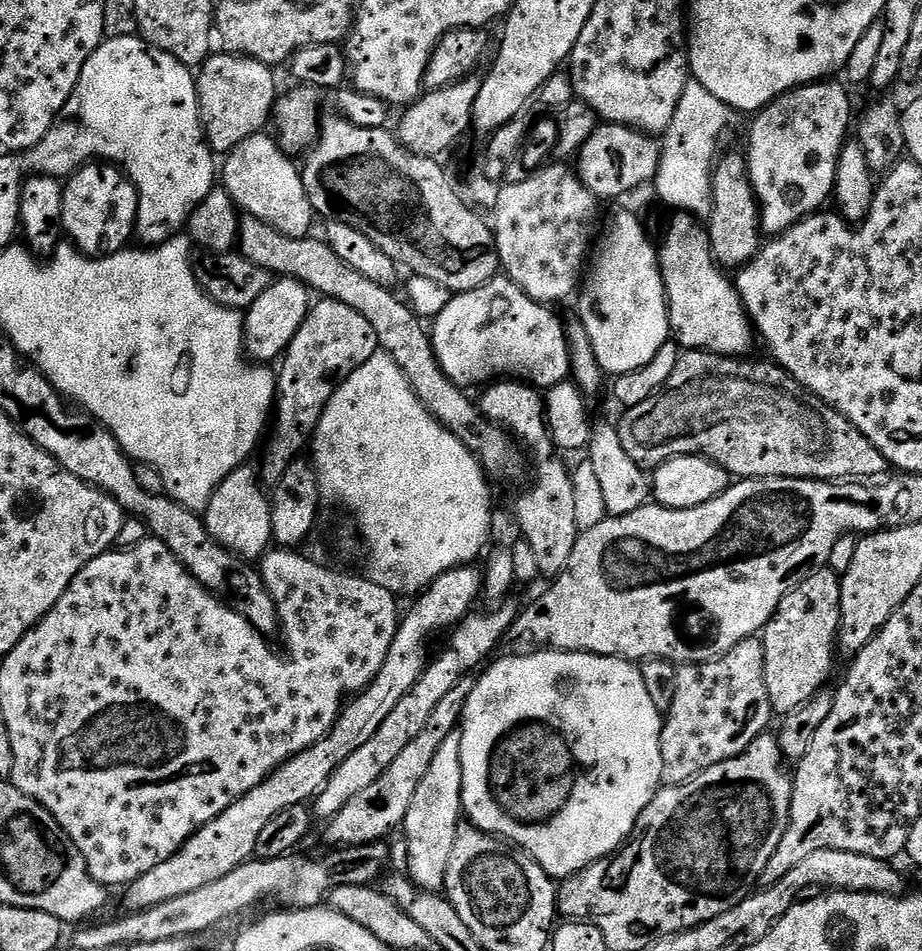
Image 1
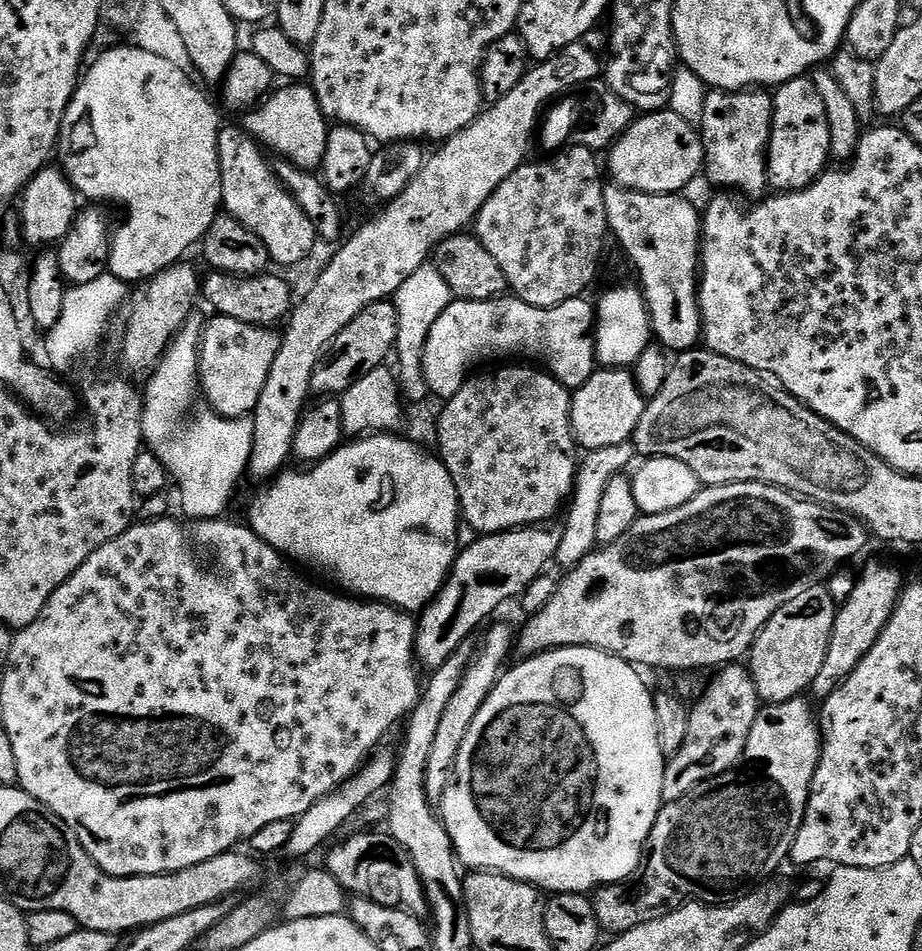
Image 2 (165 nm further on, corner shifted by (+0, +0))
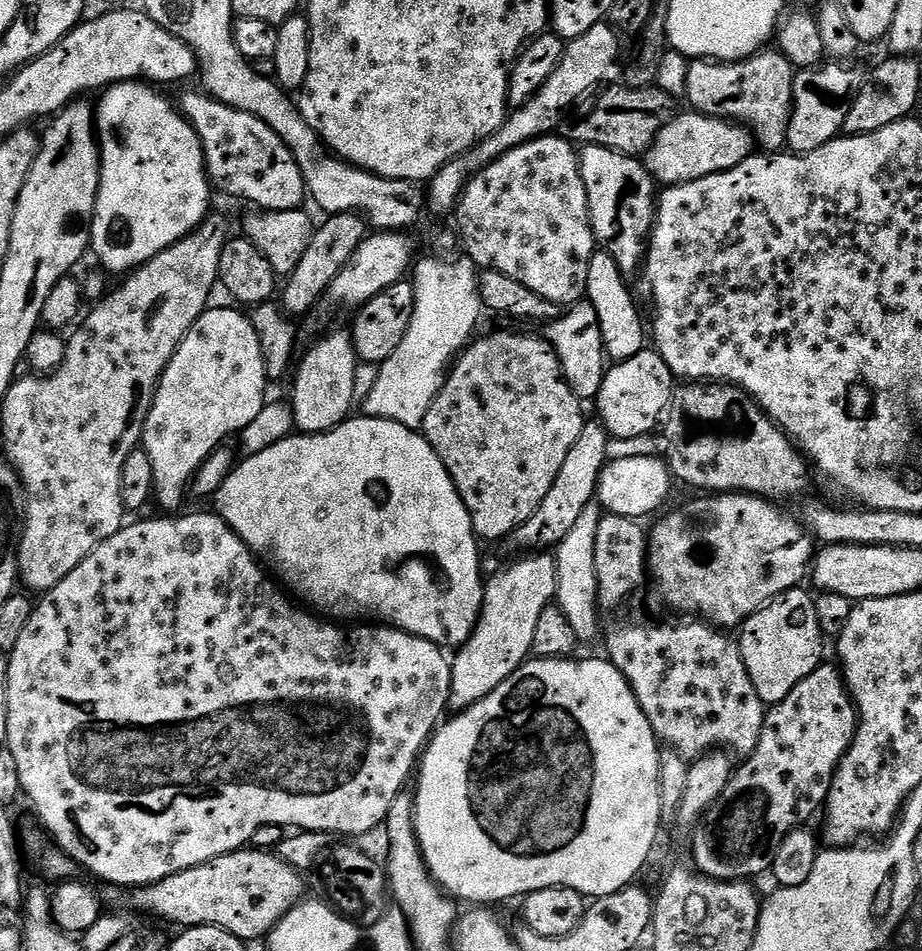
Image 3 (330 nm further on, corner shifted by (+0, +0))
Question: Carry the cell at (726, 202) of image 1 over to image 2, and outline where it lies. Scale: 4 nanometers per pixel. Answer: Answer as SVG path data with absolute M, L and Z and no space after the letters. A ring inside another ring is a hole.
M768 90L709 91L698 131L704 144L703 175L720 187L717 189L732 194L741 192L752 202L765 199L770 188L768 143L772 133L772 97Z

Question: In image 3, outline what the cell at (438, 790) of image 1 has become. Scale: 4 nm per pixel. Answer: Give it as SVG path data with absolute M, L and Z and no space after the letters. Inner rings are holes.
M552 554L521 556L521 560L485 583L480 621L472 637L451 657L452 689L448 703L453 709L463 710L482 702L533 655L538 618L556 599L556 558Z

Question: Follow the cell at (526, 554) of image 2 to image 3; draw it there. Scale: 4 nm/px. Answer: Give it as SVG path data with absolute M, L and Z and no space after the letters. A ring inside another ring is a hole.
M598 418L585 419L582 434L570 449L570 455L566 458L554 486L550 486L550 494L546 494L539 510L514 533L517 546L524 548L520 550L552 550L562 542L562 538L566 538L566 534L570 534L582 510L586 510L586 506L597 499L596 485L600 483L604 465L609 461L606 454L609 439L603 422Z

